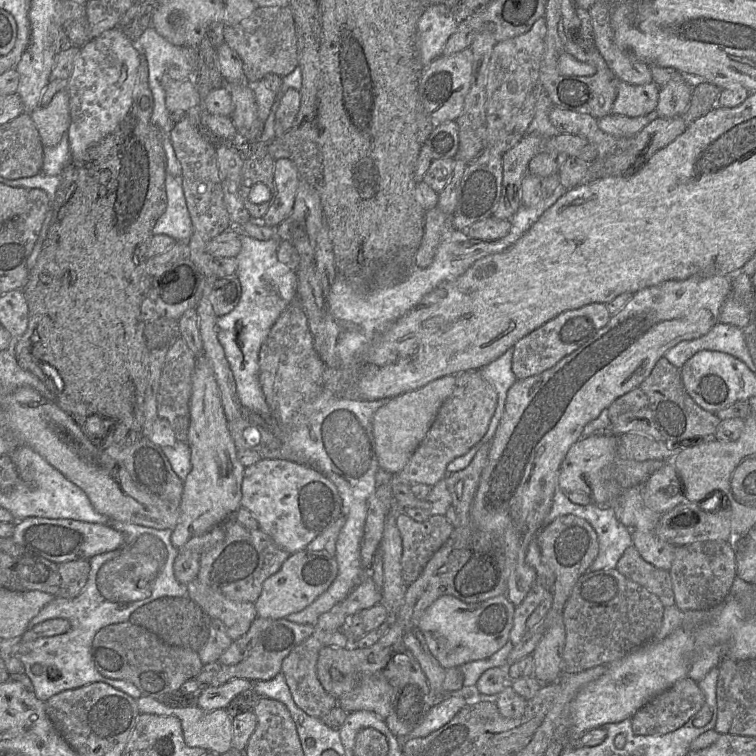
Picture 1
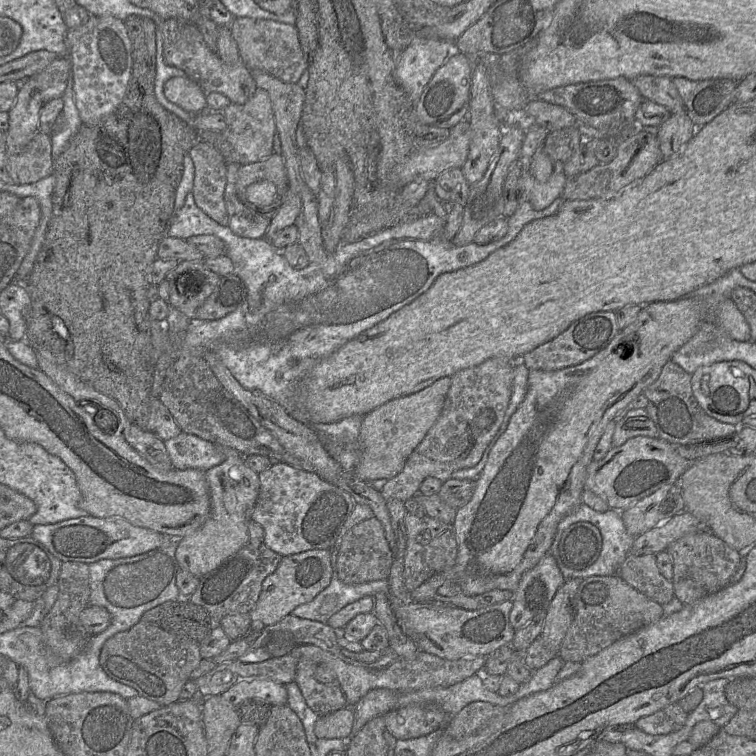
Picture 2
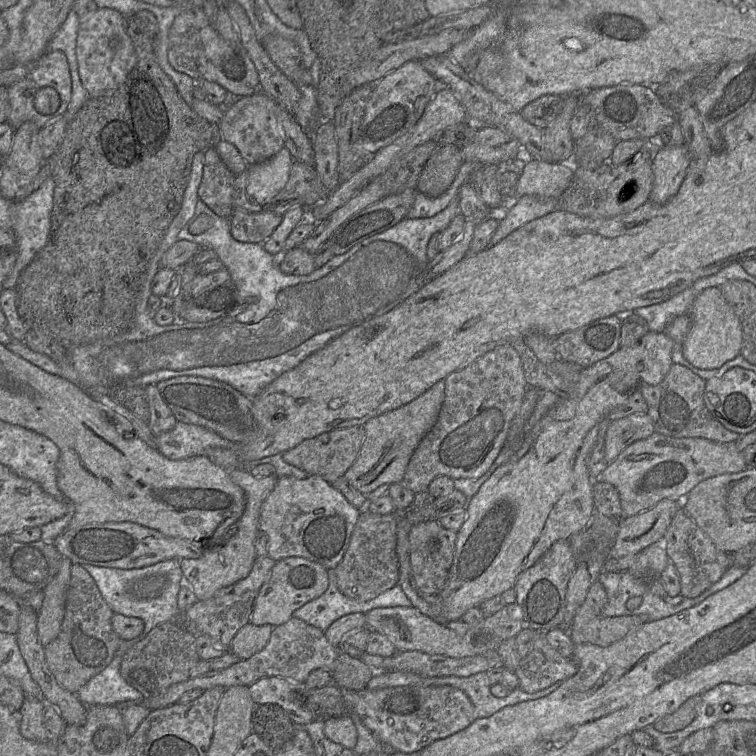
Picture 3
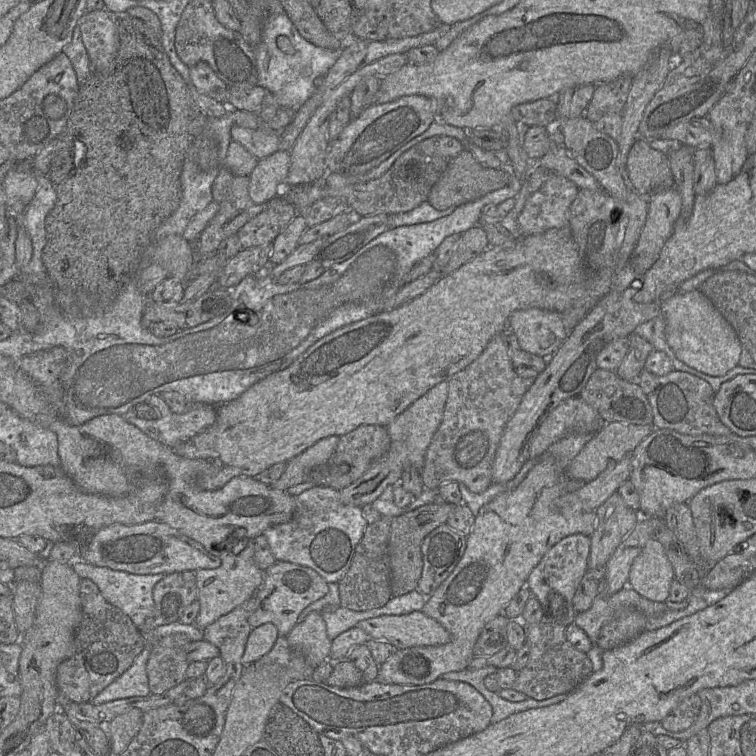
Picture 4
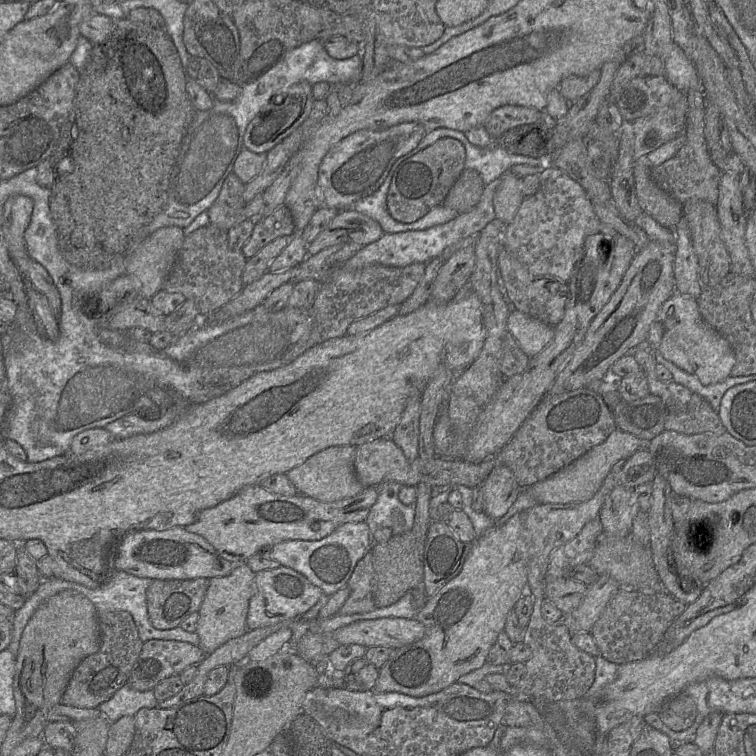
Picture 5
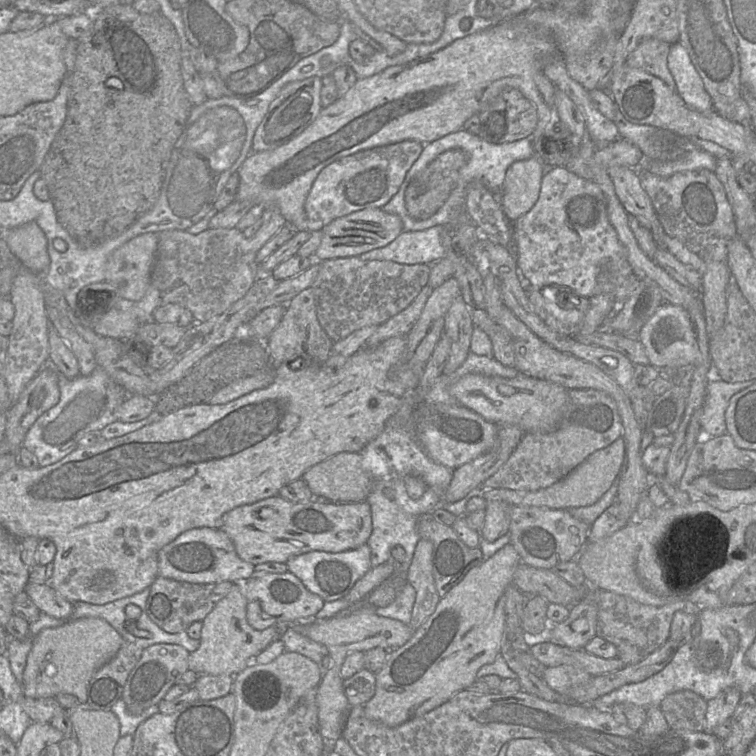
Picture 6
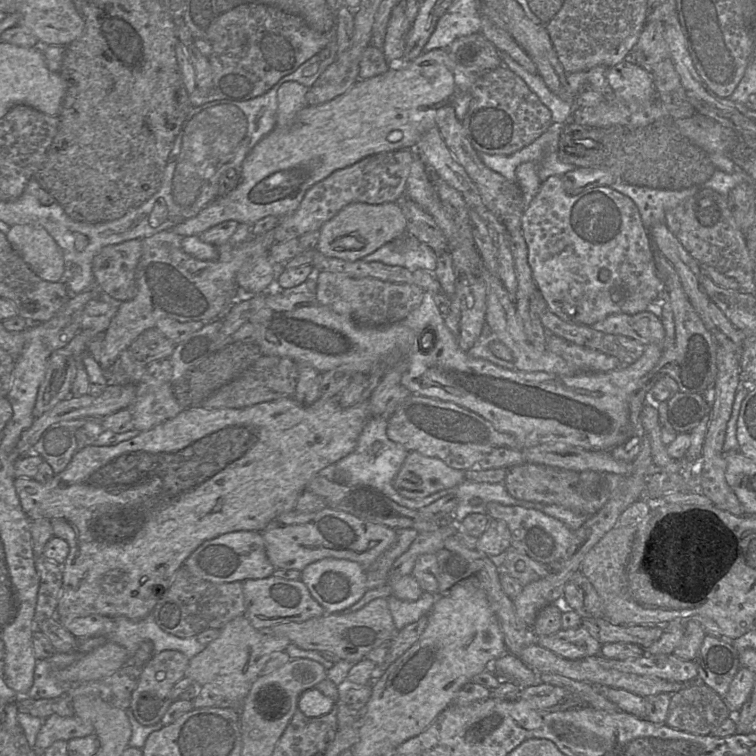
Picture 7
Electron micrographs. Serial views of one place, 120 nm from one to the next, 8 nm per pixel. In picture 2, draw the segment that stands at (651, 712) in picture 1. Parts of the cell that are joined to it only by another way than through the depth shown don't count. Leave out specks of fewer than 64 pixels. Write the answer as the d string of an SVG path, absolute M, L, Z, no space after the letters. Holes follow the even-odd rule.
M676 702L640 718L634 727L650 735L665 735L680 730L685 725L688 715L680 703Z

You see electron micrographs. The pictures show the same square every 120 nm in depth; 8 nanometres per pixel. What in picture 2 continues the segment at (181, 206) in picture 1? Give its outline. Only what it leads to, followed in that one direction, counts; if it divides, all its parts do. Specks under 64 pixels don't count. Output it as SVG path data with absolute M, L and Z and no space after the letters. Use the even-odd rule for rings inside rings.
M191 192L186 196L180 210L174 212L169 221L167 235L188 239L197 235L213 235L213 231L222 229L221 225L206 215L195 203Z

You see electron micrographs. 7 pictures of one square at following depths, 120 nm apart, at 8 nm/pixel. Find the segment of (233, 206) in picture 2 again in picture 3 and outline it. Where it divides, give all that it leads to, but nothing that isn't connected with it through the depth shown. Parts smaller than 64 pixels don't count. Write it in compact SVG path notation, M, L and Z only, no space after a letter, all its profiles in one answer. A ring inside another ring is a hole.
M234 208L230 217L230 232L240 242L263 244L282 219L283 215L273 212L248 212L242 208Z

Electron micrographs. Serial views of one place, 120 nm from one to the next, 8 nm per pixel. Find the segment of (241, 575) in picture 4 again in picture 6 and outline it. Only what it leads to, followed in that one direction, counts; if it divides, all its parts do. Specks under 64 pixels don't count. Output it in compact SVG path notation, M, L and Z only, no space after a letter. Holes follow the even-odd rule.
M235 583L230 592L221 599L202 621L200 646L190 653L188 669L199 675L236 676L273 641L280 639L279 630L270 626L264 630L254 629L247 621L247 599L241 583Z

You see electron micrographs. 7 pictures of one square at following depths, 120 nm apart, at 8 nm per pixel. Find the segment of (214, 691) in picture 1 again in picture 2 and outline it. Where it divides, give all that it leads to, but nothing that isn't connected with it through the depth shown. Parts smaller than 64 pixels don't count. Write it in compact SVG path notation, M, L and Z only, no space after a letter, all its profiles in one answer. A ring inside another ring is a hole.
M268 679L239 681L221 696L234 706L238 706L247 699L262 700L271 706L287 704L285 685Z

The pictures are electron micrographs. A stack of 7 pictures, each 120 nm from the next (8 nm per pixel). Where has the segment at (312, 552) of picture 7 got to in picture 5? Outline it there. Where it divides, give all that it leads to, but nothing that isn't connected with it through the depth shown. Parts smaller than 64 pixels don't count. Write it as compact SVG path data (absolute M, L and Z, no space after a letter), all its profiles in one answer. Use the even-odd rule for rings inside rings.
M260 484L248 485L231 498L200 511L195 522L185 529L205 538L222 558L238 564L279 542L320 540L342 524L366 521L377 497L377 486L366 486L350 498L324 502L303 494L285 496L272 493Z

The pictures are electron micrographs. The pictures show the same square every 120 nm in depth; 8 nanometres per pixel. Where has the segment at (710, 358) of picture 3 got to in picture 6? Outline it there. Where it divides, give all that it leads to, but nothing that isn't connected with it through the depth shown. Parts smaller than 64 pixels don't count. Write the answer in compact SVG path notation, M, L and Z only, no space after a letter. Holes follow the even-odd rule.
M662 302L642 327L638 338L645 347L650 364L656 368L695 367L704 363L704 355L699 347L690 314L686 308L680 305Z

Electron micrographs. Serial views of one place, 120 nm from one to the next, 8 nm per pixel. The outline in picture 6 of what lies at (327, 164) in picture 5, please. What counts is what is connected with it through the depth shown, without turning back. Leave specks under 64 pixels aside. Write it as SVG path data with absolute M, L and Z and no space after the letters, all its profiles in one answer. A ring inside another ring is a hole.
M405 140L357 152L323 168L304 204L307 217L306 231L321 230L333 220L355 211L384 206L399 191L422 148L423 144L420 142Z

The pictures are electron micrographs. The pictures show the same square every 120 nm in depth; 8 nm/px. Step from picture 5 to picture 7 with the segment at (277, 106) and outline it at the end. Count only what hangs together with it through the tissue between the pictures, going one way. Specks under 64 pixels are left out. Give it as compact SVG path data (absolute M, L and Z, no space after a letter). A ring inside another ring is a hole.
M286 81L280 86L277 93L276 127L290 125L297 112L307 106L306 94L309 89L294 81Z

